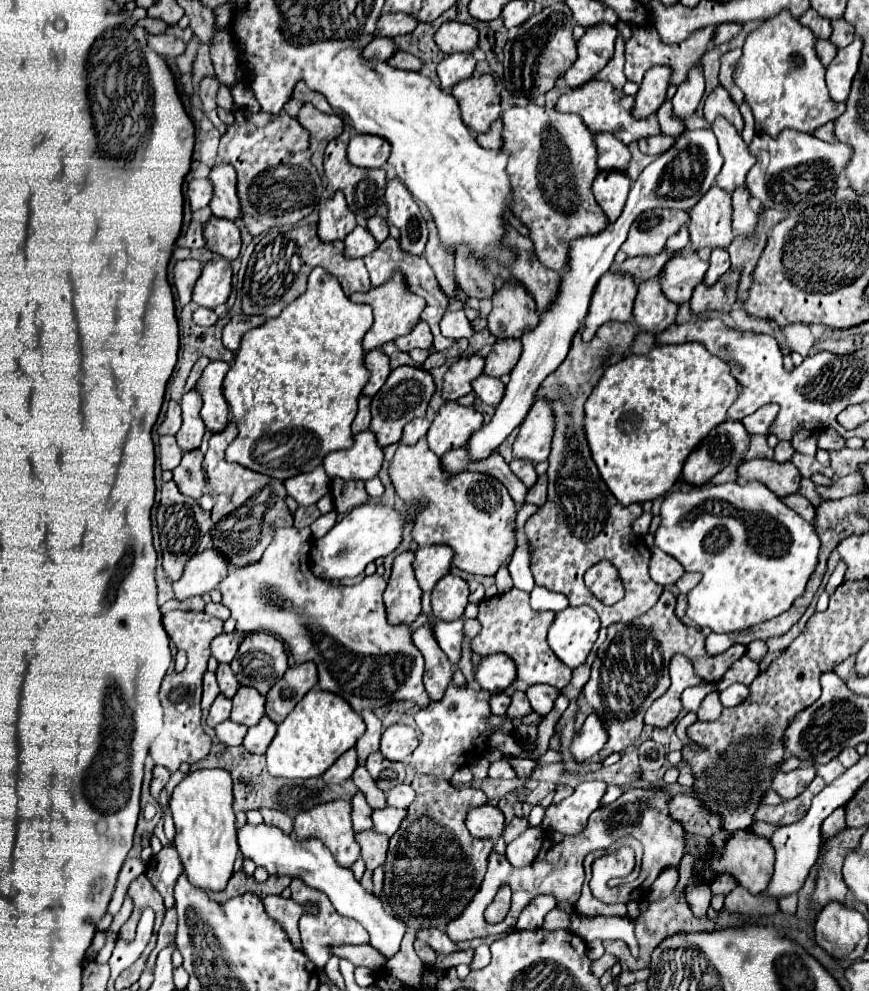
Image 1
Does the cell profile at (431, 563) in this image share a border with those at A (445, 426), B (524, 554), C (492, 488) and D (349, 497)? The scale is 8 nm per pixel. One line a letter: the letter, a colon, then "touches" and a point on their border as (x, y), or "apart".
A: apart
B: apart
C: touches (441, 544)
D: apart

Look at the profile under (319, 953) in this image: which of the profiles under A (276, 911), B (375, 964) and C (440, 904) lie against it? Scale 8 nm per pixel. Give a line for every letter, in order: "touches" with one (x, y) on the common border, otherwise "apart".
A: touches (299, 931)
B: touches (348, 944)
C: apart

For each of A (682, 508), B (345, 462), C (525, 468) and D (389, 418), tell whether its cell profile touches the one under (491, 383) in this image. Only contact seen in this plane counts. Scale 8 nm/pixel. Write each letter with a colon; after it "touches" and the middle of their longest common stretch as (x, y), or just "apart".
A: apart
B: apart
C: apart
D: apart

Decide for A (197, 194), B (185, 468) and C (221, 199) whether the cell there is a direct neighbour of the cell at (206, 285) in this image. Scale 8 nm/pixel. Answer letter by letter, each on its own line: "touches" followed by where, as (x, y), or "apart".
A: apart
B: apart
C: apart

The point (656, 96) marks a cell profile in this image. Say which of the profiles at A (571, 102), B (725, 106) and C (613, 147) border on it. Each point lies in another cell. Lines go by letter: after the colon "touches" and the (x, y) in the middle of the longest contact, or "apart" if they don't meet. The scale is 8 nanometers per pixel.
A: touches (634, 116)
B: apart
C: apart

